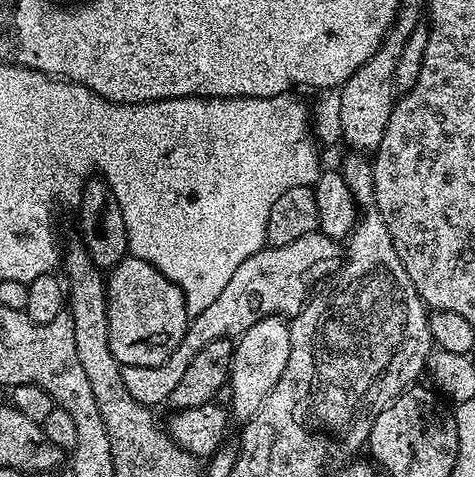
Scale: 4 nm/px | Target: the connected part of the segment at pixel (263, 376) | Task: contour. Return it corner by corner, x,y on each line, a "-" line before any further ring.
270,316
257,322
239,336
230,365
228,392
230,391
230,415
238,425
246,424
260,411
260,406
272,393
273,386
280,381
291,352
289,324
279,316

